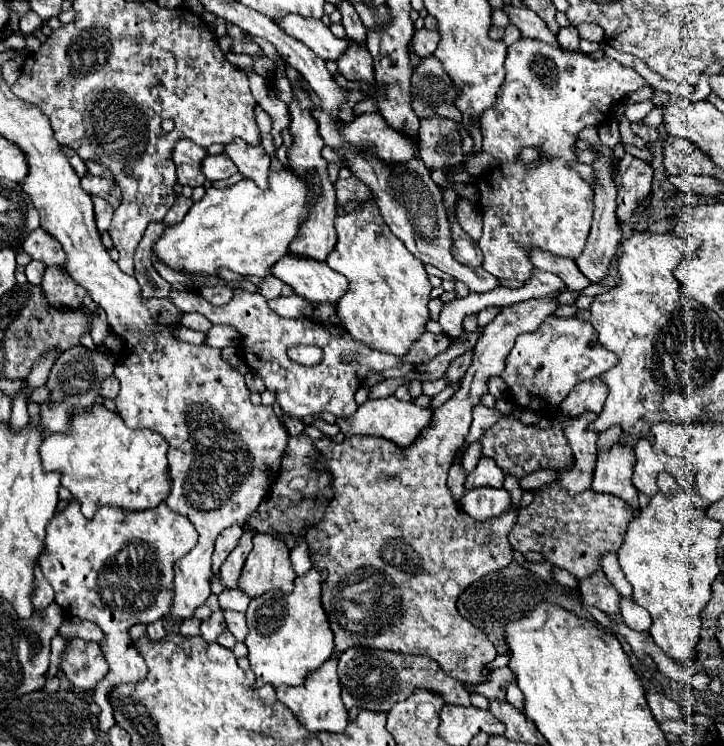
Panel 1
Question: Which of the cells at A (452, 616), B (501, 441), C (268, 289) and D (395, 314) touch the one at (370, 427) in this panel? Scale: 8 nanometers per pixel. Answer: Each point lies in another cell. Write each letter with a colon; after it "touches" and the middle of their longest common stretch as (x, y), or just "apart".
A: touches (392, 440)
B: apart
C: apart
D: apart

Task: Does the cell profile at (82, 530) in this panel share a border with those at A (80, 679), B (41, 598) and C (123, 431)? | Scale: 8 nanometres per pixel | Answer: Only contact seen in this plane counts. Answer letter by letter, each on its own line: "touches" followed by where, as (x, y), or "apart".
A: touches (105, 662)
B: touches (47, 581)
C: touches (113, 506)

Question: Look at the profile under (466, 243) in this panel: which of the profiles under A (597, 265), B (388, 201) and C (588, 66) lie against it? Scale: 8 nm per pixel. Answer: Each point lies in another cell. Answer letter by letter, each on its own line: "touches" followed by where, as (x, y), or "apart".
A: apart
B: touches (452, 250)
C: touches (481, 252)

